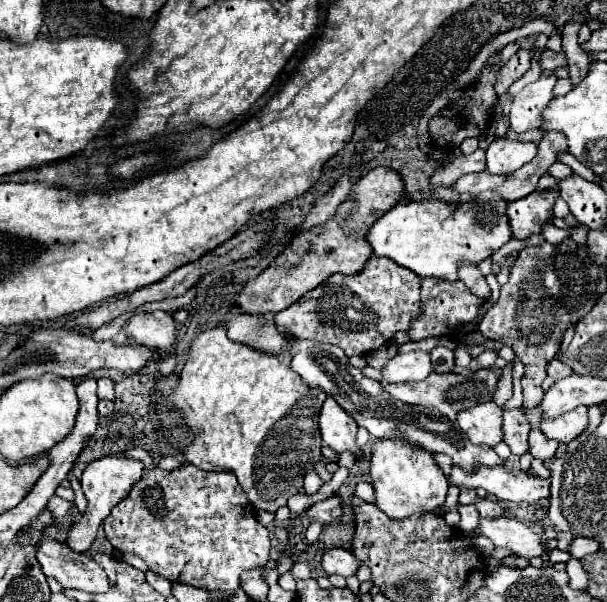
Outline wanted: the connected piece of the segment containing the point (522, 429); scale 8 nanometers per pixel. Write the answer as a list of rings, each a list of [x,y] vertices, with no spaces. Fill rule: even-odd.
[[[510,409],[504,411],[504,443],[510,447],[512,455],[524,455],[528,451],[528,433],[530,423],[528,417],[522,413],[522,409]]]

